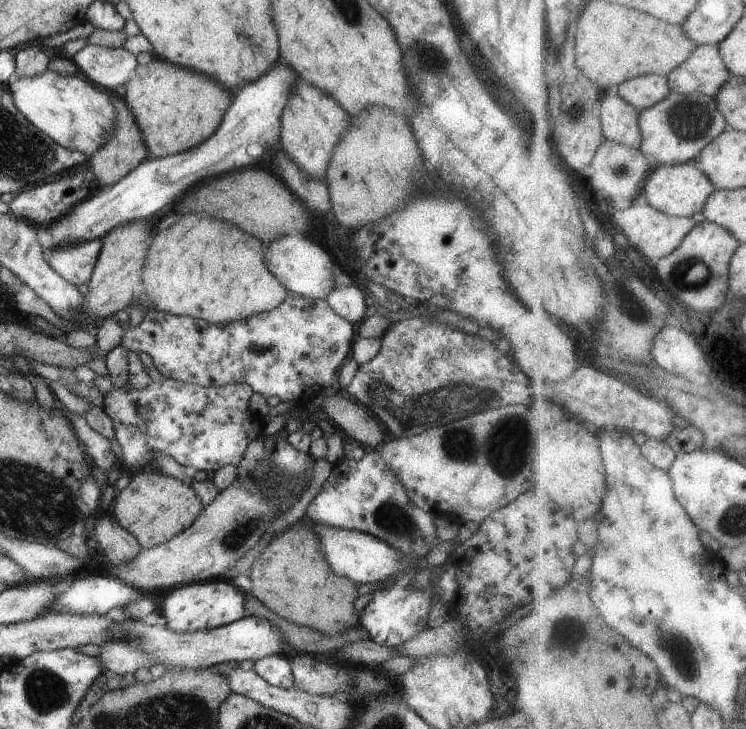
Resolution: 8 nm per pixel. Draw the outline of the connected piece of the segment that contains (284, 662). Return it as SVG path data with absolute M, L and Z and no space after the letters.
M286 654L271 655L256 661L254 671L268 685L282 688L295 688L293 675L291 672L291 662Z

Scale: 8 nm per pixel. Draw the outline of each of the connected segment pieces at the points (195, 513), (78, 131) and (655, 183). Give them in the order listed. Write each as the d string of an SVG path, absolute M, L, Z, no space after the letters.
M146 468L130 478L124 490L117 491L109 513L121 528L132 534L144 549L168 542L187 530L203 512L203 506L190 485L164 475L160 470Z
M47 69L32 77L18 77L15 74L15 78L6 86L17 112L30 124L57 144L82 152L87 158L92 157L115 131L112 96L107 96L88 80Z
M697 163L656 166L653 176L644 190L642 201L659 209L661 212L678 217L693 217L699 212L704 213L711 197L719 190L718 186L708 177Z

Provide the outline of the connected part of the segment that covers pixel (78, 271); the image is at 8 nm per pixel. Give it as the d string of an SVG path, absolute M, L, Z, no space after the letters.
M93 239L60 249L48 249L43 254L45 262L67 282L79 287L92 277L103 240Z

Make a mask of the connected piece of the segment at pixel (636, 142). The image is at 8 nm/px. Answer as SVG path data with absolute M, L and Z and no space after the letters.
M617 92L605 93L603 98L603 125L606 139L632 148L642 148L644 131L640 126L642 111Z

